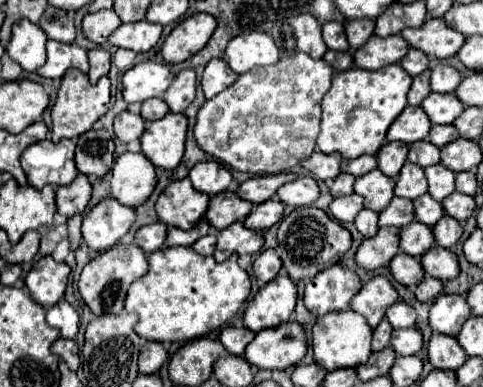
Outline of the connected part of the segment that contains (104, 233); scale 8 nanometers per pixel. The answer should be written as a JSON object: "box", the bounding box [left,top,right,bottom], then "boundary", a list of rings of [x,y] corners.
{"box":[83,197,137,251],"boundary":[[[103,197],[83,217],[83,241],[93,251],[107,251],[129,231],[135,219],[137,213],[133,207],[121,205],[113,197]]]}

